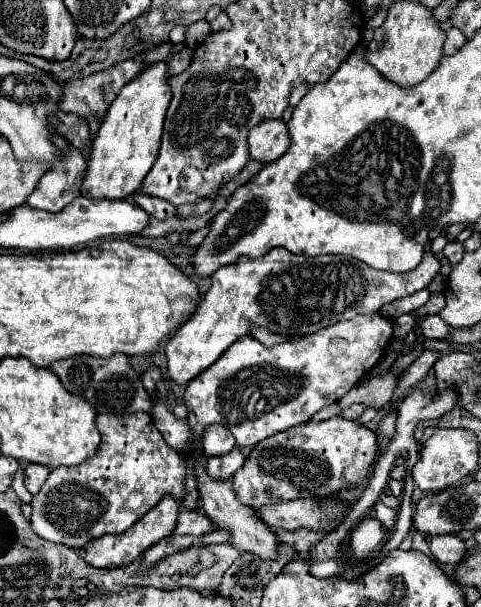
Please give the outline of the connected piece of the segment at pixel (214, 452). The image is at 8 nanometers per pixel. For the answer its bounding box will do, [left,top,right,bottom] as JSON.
[203,426,235,456]

